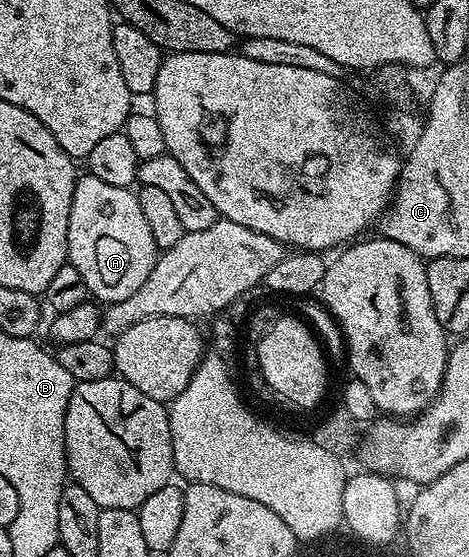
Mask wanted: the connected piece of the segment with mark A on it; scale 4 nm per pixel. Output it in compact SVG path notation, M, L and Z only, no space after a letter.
M88 173L82 174L75 185L67 245L68 262L79 269L89 295L105 305L131 297L151 277L151 269L155 269L159 258L155 237L151 237L136 194L128 187L107 185L107 181L99 181L99 177Z

